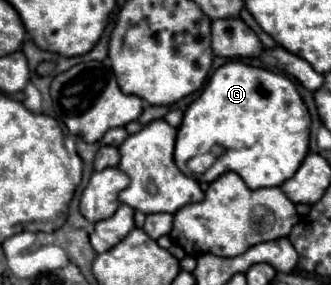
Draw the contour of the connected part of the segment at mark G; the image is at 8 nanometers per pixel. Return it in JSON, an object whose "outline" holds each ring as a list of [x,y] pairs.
{"outline":[[[226,62],[220,66],[204,86],[198,100],[194,100],[178,128],[174,160],[182,170],[188,170],[198,180],[208,176],[208,184],[220,174],[232,170],[252,188],[280,186],[292,178],[308,154],[310,138],[310,114],[304,106],[294,82],[284,74],[274,74],[264,68],[256,68],[244,62]]]}

